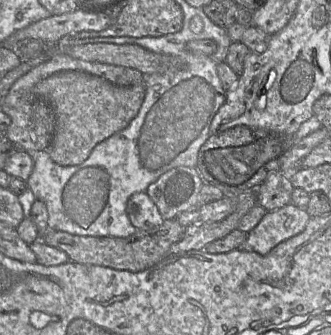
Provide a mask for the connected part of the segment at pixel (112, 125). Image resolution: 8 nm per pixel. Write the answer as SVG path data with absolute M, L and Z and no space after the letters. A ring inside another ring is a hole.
M81 71L59 72L41 80L33 94L48 103L56 118L56 131L46 149L51 159L61 166L83 163L97 144L125 129L137 116L145 92L144 83L120 87Z

